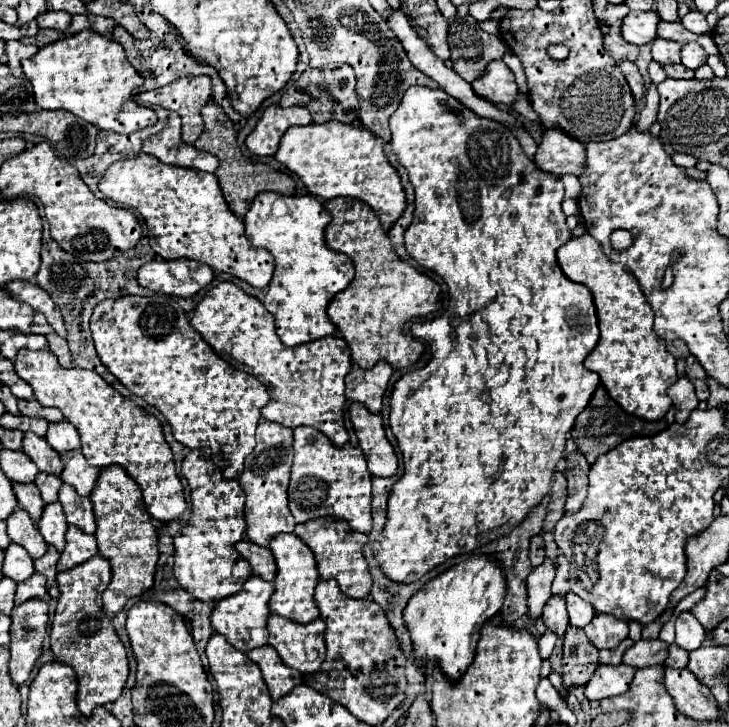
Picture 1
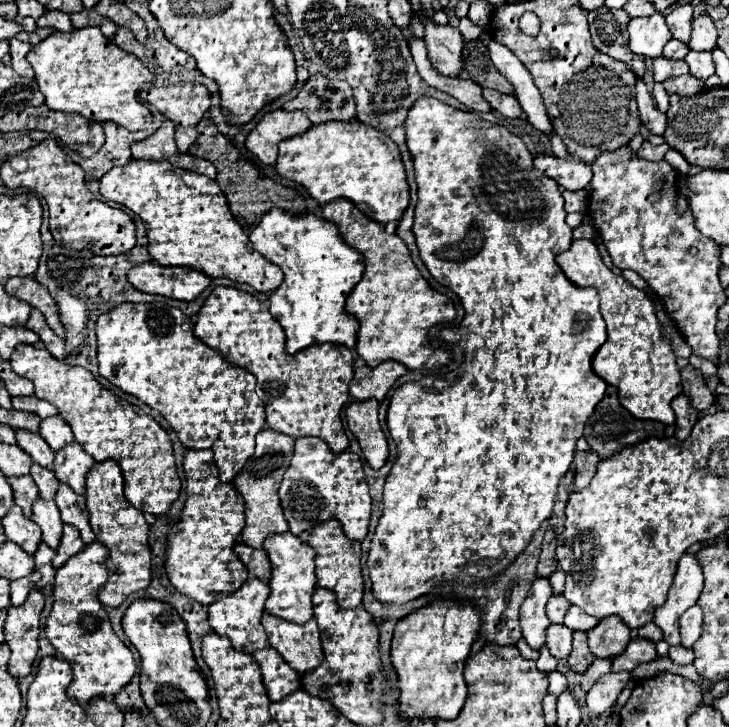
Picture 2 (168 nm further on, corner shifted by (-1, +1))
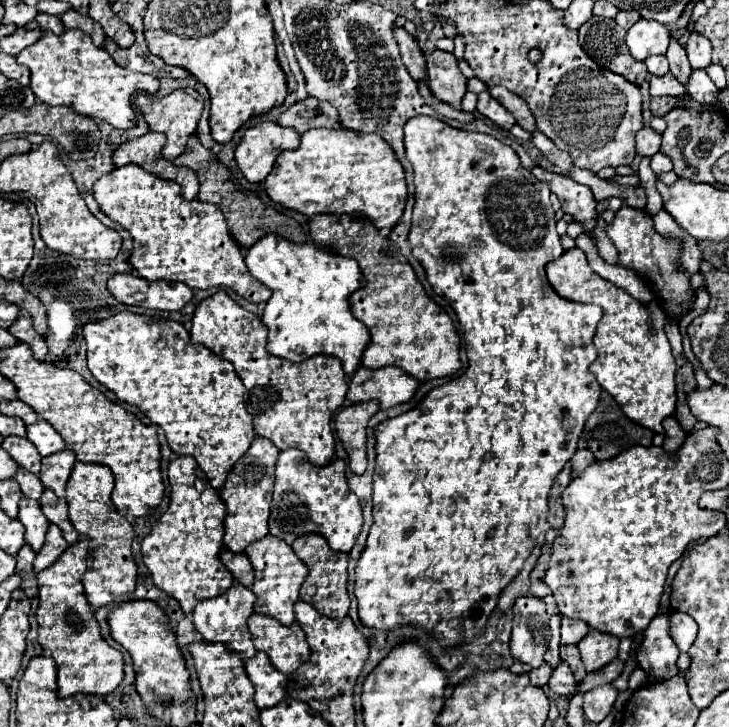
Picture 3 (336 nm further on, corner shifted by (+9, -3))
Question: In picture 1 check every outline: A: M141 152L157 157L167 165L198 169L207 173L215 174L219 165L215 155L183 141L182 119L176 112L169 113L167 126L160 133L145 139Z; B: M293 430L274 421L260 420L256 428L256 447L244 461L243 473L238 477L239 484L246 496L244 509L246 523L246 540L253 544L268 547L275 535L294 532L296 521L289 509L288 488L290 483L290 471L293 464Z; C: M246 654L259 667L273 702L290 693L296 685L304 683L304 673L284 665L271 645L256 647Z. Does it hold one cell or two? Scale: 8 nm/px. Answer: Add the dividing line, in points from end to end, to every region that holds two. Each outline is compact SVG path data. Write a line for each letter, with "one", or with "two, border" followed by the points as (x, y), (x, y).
A: one
B: one
C: one

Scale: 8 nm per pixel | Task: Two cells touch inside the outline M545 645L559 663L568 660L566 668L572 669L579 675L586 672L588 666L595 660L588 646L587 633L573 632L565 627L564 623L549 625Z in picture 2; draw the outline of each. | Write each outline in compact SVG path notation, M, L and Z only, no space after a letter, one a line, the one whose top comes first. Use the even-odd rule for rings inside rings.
M551 623L545 645L559 663L564 662L571 655L573 648L573 630L565 627L564 623Z
M573 632L573 648L567 660L566 668L572 669L575 673L579 673L579 675L586 672L588 666L594 662L595 656L590 652L587 633Z

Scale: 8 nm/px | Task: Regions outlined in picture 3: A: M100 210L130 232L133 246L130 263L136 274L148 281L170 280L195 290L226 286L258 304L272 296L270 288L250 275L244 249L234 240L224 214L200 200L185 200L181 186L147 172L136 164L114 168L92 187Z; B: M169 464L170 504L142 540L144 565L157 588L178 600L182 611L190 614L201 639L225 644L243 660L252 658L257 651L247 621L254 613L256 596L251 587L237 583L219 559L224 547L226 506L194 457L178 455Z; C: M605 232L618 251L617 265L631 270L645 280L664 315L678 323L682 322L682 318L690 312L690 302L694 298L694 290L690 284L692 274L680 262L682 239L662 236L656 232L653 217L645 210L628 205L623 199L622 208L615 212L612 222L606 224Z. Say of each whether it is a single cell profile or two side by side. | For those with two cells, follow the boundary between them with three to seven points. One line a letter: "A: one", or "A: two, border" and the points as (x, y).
A: one
B: two, border (235, 581), (222, 593), (202, 599), (190, 614)
C: one

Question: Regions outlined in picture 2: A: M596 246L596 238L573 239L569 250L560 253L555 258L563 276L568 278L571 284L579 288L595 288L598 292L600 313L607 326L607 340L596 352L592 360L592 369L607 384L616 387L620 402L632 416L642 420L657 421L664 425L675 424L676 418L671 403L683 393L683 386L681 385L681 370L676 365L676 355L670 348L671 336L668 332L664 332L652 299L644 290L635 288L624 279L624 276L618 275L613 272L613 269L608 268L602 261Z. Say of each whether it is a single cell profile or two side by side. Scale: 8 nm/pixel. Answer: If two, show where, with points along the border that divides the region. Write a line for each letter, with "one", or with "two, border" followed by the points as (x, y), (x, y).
A: one

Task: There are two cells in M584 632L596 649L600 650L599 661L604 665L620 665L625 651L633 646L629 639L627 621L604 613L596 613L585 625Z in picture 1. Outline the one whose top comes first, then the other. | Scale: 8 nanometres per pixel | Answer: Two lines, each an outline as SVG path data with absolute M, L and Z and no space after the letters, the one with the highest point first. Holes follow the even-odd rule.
M596 613L592 621L585 625L584 632L596 649L616 649L625 638L628 638L627 621L604 613Z
M625 638L616 649L600 650L599 661L604 665L620 665L625 651L632 647L634 642L632 639Z

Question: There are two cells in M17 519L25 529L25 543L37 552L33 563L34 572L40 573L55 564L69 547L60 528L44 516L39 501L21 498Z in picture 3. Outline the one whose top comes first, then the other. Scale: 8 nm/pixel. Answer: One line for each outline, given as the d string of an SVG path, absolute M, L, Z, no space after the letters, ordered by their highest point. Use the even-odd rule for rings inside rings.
M21 498L17 519L25 529L25 543L28 543L34 552L39 552L45 544L47 528L50 527L50 521L44 516L39 501Z
M50 523L50 527L47 528L45 544L35 556L33 563L34 572L40 573L42 570L52 566L52 564L55 564L56 560L62 556L62 553L68 547L69 545L64 540L63 532L56 524Z

